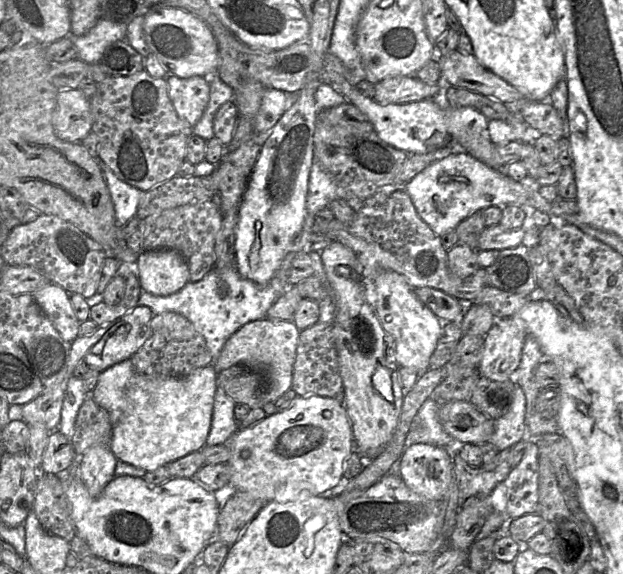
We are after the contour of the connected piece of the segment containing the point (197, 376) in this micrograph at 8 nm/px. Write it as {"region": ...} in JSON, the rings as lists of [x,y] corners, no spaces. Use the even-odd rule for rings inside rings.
{"region":[[[131,358],[102,371],[91,396],[109,414],[112,425],[109,446],[117,460],[147,472],[154,471],[192,452],[201,451],[206,445],[211,427],[217,378],[217,369],[211,364],[197,368],[182,377],[143,375],[134,369]]]}

